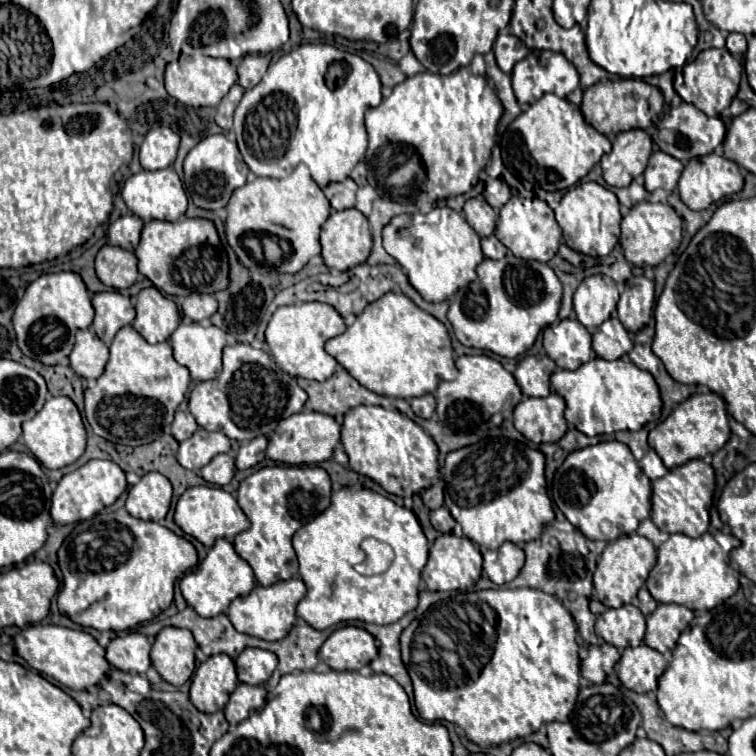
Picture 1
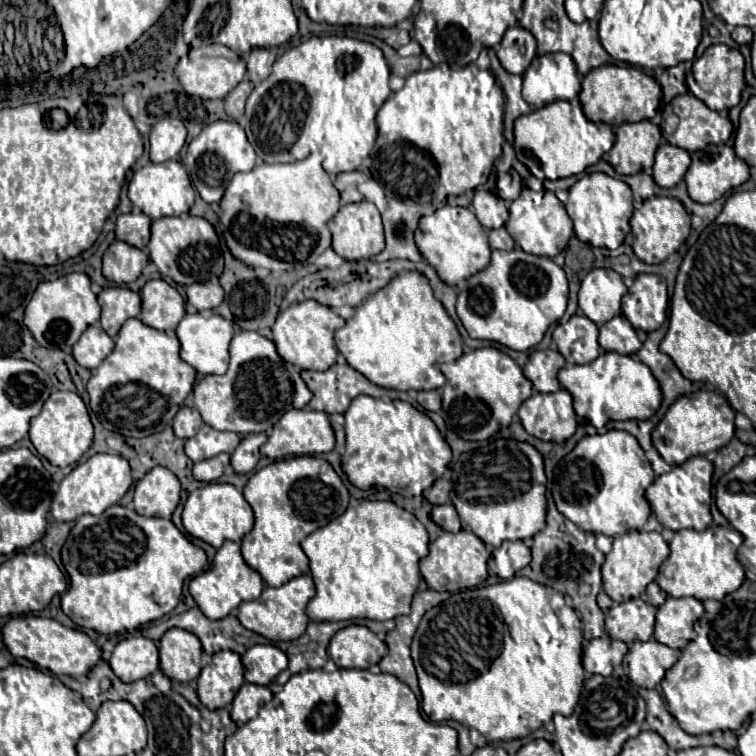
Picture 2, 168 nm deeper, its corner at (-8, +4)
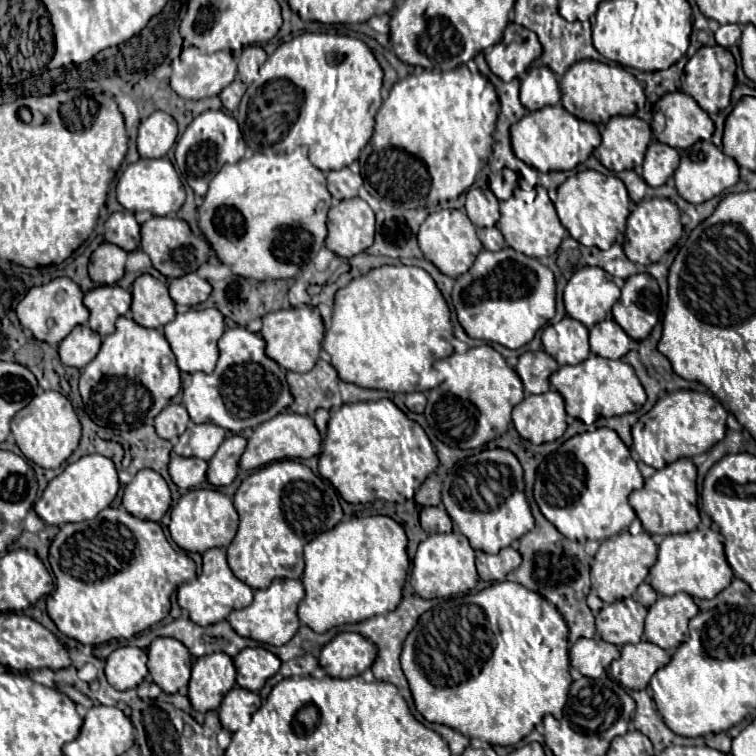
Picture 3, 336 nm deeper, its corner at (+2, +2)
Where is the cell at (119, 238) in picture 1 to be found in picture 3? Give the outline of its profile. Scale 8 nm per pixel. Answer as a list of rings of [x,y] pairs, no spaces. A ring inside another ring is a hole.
[[[115,212],[105,222],[105,240],[123,248],[125,252],[137,250],[141,244],[139,224],[131,212]]]

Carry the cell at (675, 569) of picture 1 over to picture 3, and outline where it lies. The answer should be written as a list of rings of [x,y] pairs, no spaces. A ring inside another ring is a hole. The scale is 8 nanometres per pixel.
[[[711,528],[665,536],[659,544],[659,558],[649,572],[649,584],[653,590],[665,596],[685,592],[693,598],[715,598],[733,580],[733,570],[725,560],[721,537],[720,533]]]

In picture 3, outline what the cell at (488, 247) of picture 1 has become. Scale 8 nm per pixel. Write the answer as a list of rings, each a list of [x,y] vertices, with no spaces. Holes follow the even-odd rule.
[[[495,226],[493,228],[477,228],[477,236],[479,236],[485,250],[497,252],[497,250],[505,247],[505,238]]]

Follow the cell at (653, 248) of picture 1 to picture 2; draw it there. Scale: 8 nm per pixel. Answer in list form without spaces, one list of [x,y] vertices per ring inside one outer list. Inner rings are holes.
[[[667,196],[649,198],[631,216],[633,252],[639,256],[639,260],[643,260],[647,264],[659,264],[669,254],[677,252],[677,248],[687,240],[689,230],[691,230],[691,218],[677,198],[667,198]]]

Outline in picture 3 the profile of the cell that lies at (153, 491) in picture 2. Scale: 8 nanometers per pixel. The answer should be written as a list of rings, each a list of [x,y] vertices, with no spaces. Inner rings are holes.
[[[139,470],[133,482],[125,486],[123,508],[141,520],[161,522],[171,506],[171,492],[167,482],[155,470]]]

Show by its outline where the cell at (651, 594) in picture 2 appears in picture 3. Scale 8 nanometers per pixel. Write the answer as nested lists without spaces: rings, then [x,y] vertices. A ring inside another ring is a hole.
[[[643,582],[643,584],[639,584],[639,588],[637,588],[637,600],[643,604],[643,606],[651,606],[655,600],[657,600],[657,592],[647,584],[647,582]]]

